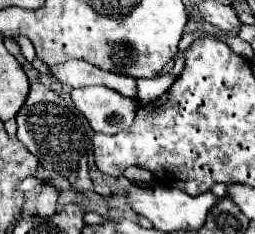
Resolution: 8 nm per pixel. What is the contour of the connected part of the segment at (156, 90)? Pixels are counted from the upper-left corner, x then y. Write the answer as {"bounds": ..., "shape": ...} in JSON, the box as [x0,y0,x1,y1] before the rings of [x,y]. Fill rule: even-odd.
{"bounds":[136,73,174,105],"shape":[[[170,73],[164,77],[152,77],[152,79],[142,77],[136,83],[138,83],[138,101],[142,105],[148,105],[150,101],[158,99],[160,95],[164,95],[170,89],[170,85],[174,83],[174,77]]]}

